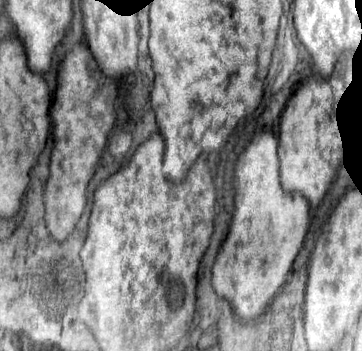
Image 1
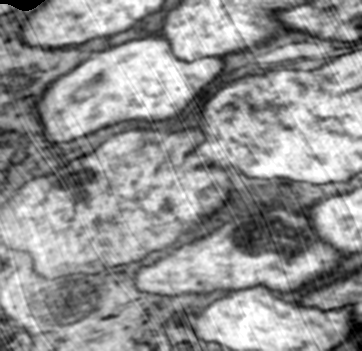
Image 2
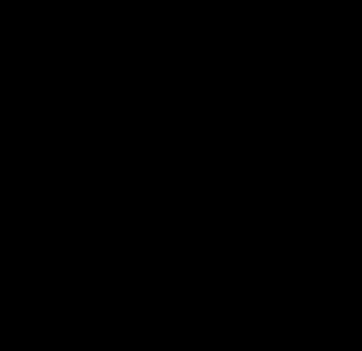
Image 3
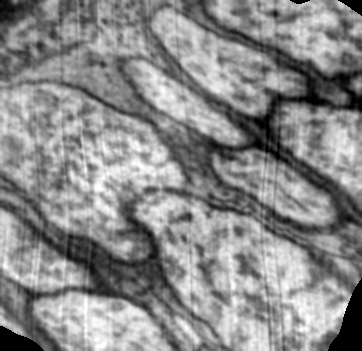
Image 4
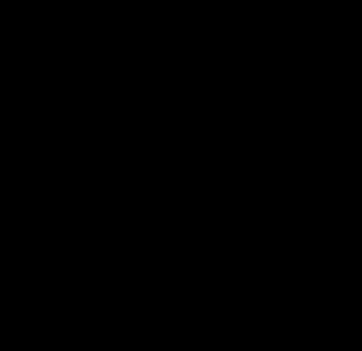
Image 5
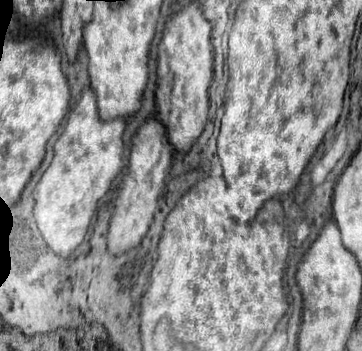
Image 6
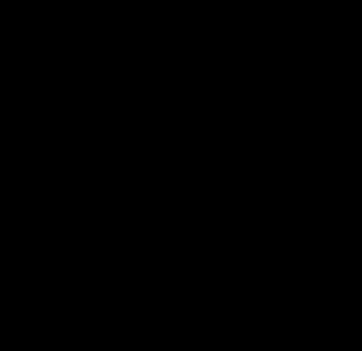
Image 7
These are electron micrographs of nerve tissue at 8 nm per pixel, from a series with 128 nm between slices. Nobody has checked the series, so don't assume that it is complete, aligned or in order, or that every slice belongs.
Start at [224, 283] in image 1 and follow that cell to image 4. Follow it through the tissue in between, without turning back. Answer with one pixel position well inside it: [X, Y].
[6, 242]

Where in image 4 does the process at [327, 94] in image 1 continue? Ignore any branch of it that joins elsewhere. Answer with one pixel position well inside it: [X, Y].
[115, 339]

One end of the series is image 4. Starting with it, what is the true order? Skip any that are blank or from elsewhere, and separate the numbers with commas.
4, 6, 1, 2

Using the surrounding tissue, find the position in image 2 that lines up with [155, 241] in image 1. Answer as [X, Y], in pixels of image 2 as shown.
[114, 189]

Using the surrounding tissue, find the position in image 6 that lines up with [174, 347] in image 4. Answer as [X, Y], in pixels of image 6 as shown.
[361, 154]

